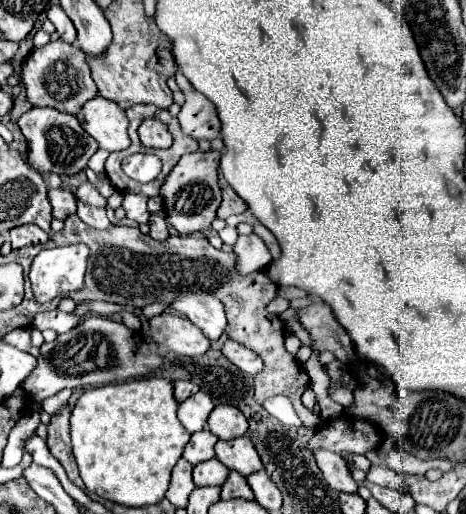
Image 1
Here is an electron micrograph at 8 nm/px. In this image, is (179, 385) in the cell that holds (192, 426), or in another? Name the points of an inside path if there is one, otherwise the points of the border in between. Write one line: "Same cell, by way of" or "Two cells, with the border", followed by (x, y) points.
Two cells, with the border (179, 403), (184, 402), (184, 400), (187, 400), (190, 396), (193, 396), (194, 394), (196, 394), (196, 392), (199, 391)

